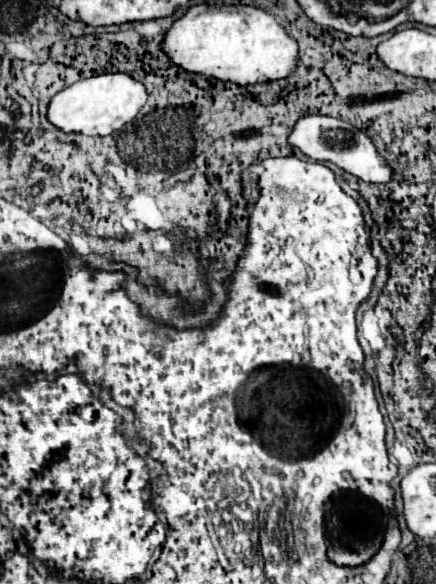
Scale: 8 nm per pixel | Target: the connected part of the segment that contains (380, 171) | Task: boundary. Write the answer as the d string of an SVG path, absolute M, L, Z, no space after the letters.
M304 115L296 121L288 143L296 149L300 149L306 157L320 161L320 163L332 163L336 167L340 167L342 171L368 181L368 183L388 183L392 177L392 169L380 159L380 155L376 153L374 143L356 127L352 127L350 123L344 123L340 119L334 117L326 117L326 115Z

